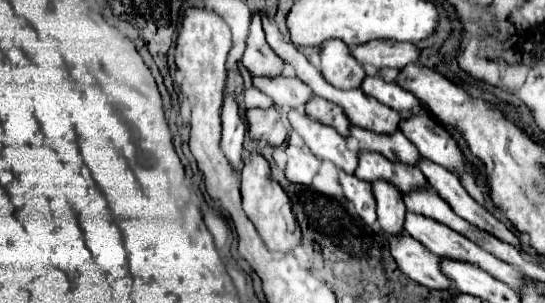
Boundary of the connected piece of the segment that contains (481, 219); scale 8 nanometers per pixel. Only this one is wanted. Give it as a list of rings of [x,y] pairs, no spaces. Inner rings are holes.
[[[419,158],[417,166],[425,174],[429,186],[439,190],[439,196],[445,198],[445,202],[455,210],[455,214],[459,214],[467,222],[475,224],[477,228],[483,228],[483,230],[495,234],[499,240],[505,240],[505,242],[519,248],[519,242],[517,242],[517,236],[513,234],[513,230],[507,228],[495,216],[491,216],[483,206],[479,206],[467,194],[467,190],[461,186],[457,174],[453,174],[451,170],[445,170],[443,166],[439,166],[439,164],[435,164],[435,162],[427,160],[427,158]]]

